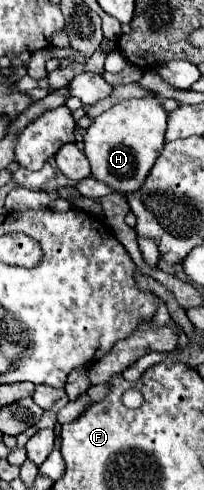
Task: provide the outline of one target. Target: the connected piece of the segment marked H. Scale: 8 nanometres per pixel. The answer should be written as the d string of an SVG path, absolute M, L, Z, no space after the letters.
M157 96L123 100L105 110L93 120L83 138L85 156L91 162L91 174L111 188L117 188L117 192L133 192L141 188L145 176L165 146L165 128L167 110L163 108L163 100Z

